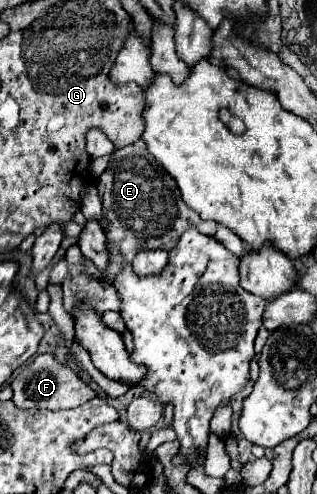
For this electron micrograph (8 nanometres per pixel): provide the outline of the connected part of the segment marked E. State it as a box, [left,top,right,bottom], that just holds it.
[96,141,216,261]

